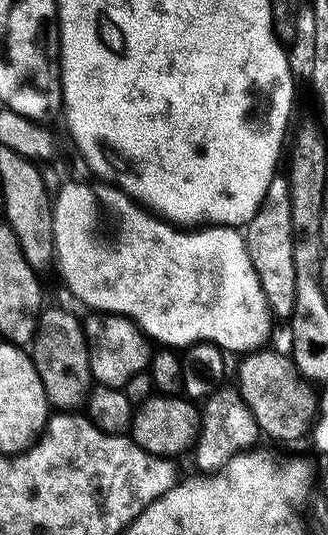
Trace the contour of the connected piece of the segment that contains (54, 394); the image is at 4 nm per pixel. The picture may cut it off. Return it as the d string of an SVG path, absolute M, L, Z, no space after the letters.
M46 308L37 320L37 333L31 342L35 371L43 383L50 406L57 411L81 411L86 408L95 382L89 362L89 344L85 342L82 318L65 309Z

